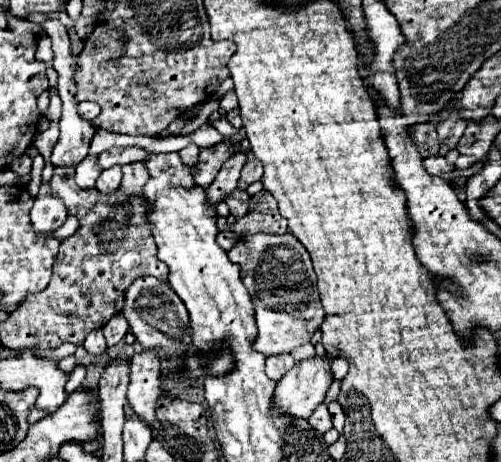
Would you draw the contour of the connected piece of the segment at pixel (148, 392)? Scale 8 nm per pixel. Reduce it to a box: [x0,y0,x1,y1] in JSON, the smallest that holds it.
[126,350,164,436]

